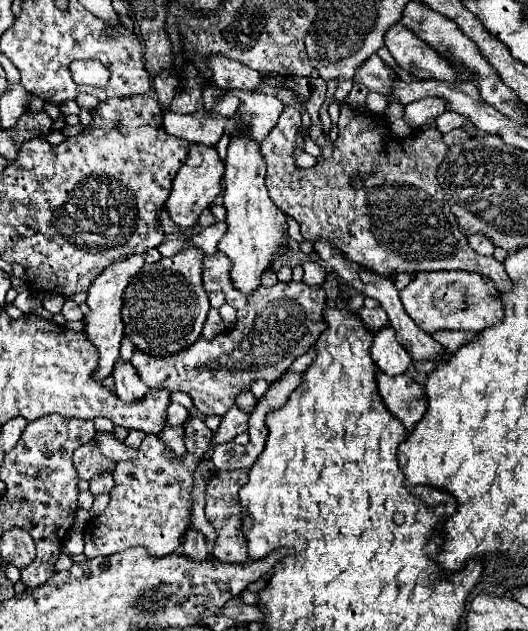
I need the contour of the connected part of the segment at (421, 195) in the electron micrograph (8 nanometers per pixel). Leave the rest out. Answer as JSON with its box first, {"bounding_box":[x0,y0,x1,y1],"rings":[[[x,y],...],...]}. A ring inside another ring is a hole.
{"bounding_box":[261,94,509,292],"rings":[[[297,94],[295,100],[285,106],[285,110],[283,110],[283,114],[281,114],[277,126],[275,126],[275,128],[269,132],[269,136],[261,142],[261,152],[263,152],[265,164],[267,164],[267,188],[269,188],[269,196],[271,196],[271,200],[273,200],[285,214],[293,216],[293,218],[301,224],[301,236],[303,236],[303,238],[307,238],[307,240],[311,240],[311,242],[315,242],[319,236],[331,238],[331,240],[337,244],[337,248],[339,248],[351,262],[357,262],[357,264],[361,264],[361,266],[367,266],[367,268],[371,268],[373,272],[377,272],[377,274],[381,274],[381,276],[387,276],[387,274],[393,274],[393,272],[399,274],[399,272],[423,272],[423,270],[425,270],[425,272],[427,272],[427,270],[469,270],[469,272],[479,272],[479,274],[483,274],[483,276],[489,276],[489,278],[495,282],[495,288],[497,288],[497,290],[503,290],[503,292],[509,290],[509,278],[507,278],[507,272],[505,272],[503,264],[501,264],[499,260],[495,260],[493,256],[479,256],[477,252],[473,252],[473,248],[469,246],[465,234],[461,234],[461,228],[459,228],[459,224],[457,224],[457,218],[453,216],[449,204],[445,202],[445,192],[443,192],[443,188],[439,186],[439,180],[437,180],[437,168],[439,168],[439,164],[445,160],[445,156],[447,156],[447,152],[449,152],[449,146],[443,142],[443,134],[437,130],[435,124],[425,126],[425,130],[423,130],[423,128],[413,130],[411,136],[399,138],[399,136],[395,136],[395,134],[389,130],[389,126],[387,126],[387,122],[385,122],[385,116],[383,116],[383,114],[373,114],[373,112],[359,110],[359,108],[351,106],[351,104],[345,100],[345,102],[339,104],[339,110],[341,110],[341,114],[339,114],[339,136],[337,136],[337,140],[335,140],[335,144],[333,144],[333,154],[329,156],[329,160],[319,160],[313,168],[301,170],[301,168],[295,164],[295,138],[297,138],[299,116],[301,116],[303,104],[305,104],[305,100]],[[355,174],[361,176],[361,182],[363,182],[359,188],[355,188],[355,186],[351,184],[351,178],[353,178]]]}

